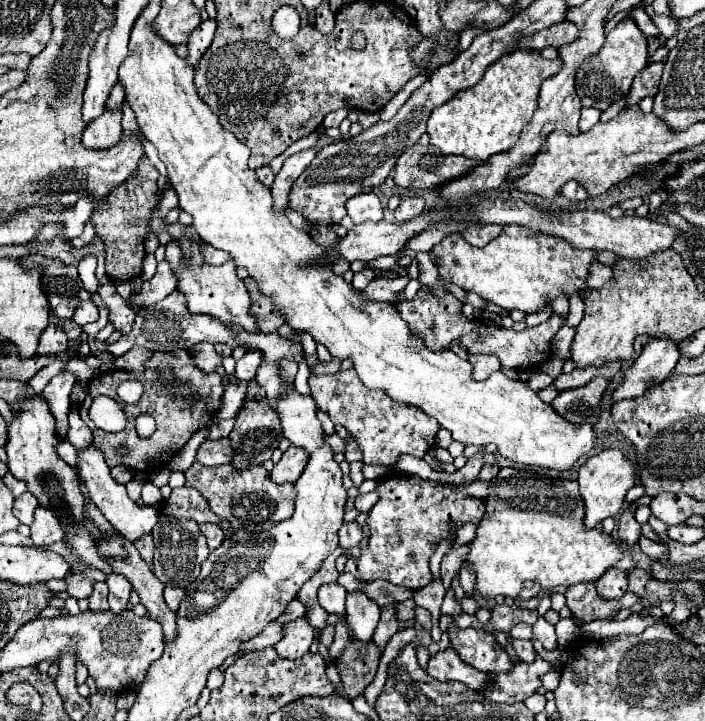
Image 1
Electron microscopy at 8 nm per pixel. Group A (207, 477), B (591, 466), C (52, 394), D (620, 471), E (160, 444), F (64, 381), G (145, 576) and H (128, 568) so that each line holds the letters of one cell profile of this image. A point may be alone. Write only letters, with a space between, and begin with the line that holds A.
A
B D
C F
E
G H

